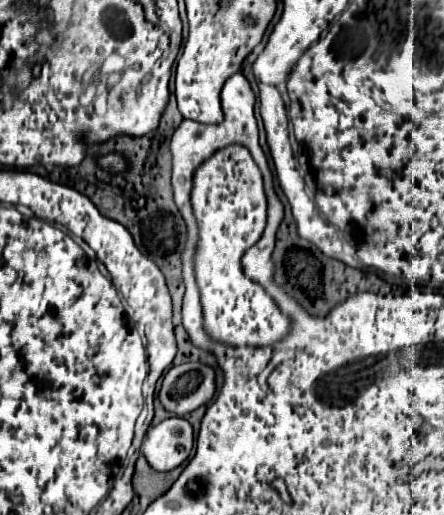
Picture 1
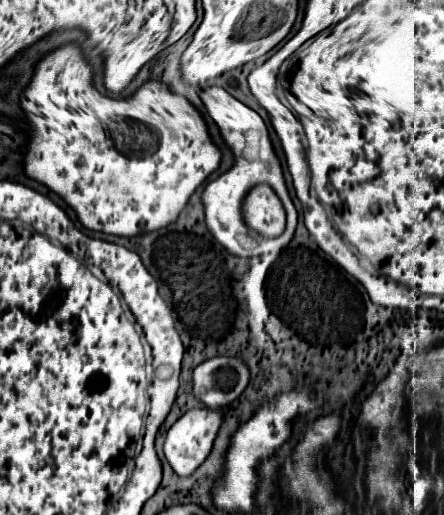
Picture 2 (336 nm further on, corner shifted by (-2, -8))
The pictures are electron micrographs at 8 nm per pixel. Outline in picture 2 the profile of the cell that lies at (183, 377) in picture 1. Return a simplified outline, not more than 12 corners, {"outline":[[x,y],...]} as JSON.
{"outline":[[212,357],[194,373],[206,407],[238,399],[250,381],[240,357]]}

